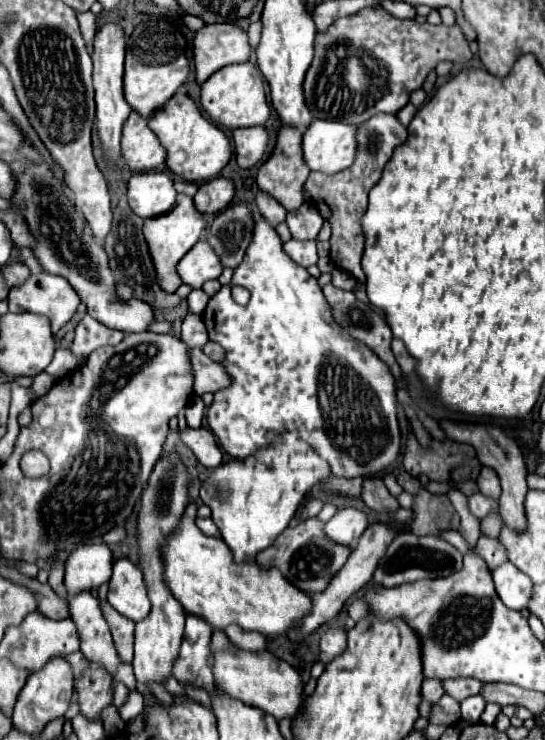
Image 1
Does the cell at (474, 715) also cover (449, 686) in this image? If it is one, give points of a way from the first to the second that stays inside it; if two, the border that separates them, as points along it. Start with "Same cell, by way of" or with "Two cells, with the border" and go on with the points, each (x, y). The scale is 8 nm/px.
Two cells, with the border (459, 703), (462, 702), (464, 699), (467, 699), (468, 697), (481, 694)

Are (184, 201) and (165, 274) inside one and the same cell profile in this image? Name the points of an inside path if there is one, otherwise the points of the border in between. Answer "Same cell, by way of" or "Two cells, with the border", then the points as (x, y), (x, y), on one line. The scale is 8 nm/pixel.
Same cell, by way of (170, 238)

